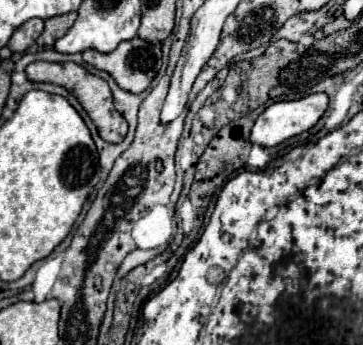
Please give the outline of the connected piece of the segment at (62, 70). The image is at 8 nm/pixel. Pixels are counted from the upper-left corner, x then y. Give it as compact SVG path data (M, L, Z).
M32 62L28 68L26 68L26 74L28 74L28 80L32 82L50 82L50 84L58 84L58 86L64 86L68 92L72 92L78 102L84 106L84 110L88 112L88 116L92 118L92 122L96 124L98 128L98 134L102 140L106 142L122 142L126 132L128 132L128 122L122 118L122 114L118 114L114 110L114 100L112 100L112 92L110 92L110 86L106 80L86 72L84 66L78 66L74 62L64 62L64 64L54 64L54 62Z

